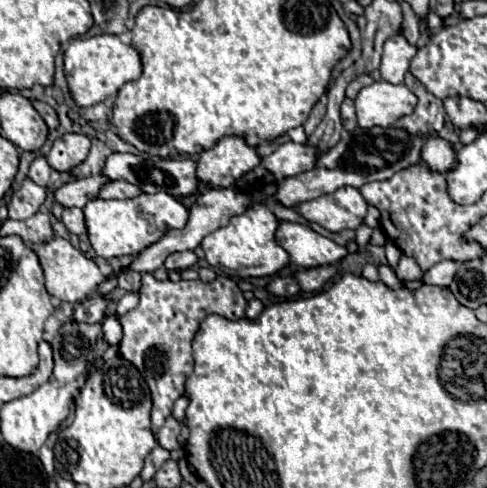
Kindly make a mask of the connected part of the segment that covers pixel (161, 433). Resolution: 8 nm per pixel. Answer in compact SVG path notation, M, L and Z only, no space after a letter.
M168 417L166 423L156 433L158 443L168 451L178 449L178 435L180 435L180 423L174 417Z

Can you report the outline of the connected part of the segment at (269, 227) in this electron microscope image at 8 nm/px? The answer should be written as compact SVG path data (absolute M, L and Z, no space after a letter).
M252 203L244 213L234 215L226 227L216 229L214 233L202 239L206 261L230 277L274 275L288 263L288 253L274 239L276 227L278 227L278 219L270 211L270 207L264 203Z

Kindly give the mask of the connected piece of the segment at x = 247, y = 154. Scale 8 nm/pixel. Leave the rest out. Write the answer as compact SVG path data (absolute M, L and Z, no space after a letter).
M224 137L214 149L202 151L198 161L198 179L218 187L232 187L244 173L260 165L256 147L246 145L242 137Z

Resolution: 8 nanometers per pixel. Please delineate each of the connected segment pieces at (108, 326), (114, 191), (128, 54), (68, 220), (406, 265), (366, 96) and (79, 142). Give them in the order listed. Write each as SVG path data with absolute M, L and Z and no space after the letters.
M108 315L104 319L104 339L110 343L110 345L118 345L120 339L122 339L122 327L120 327L120 321L112 315Z
M112 181L108 185L102 187L102 191L98 193L98 197L102 199L126 199L126 197L136 197L140 195L140 187L132 185L132 183L120 183L120 181Z
M96 35L90 39L74 39L64 51L64 73L70 97L78 107L92 107L116 93L124 83L136 81L142 73L140 55L132 45L122 43L116 35Z
M66 207L62 213L62 223L70 233L82 235L86 233L86 223L84 223L84 213L78 207Z
M402 255L400 263L398 263L398 267L396 267L396 275L398 275L398 279L402 279L402 281L412 281L412 279L420 279L420 277L422 277L422 271L420 271L418 263L416 263L412 257Z
M376 81L370 87L362 87L354 99L358 125L362 129L370 127L390 127L400 117L410 115L416 107L416 95L404 85L392 85L388 81Z
M66 133L54 141L46 159L48 165L56 171L70 171L86 159L88 151L90 151L90 139L86 135Z

